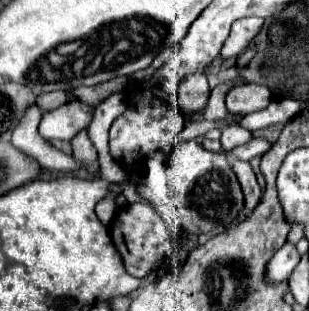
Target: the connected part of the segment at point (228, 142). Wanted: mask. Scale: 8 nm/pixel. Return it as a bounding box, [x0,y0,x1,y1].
[221,126,253,152]

